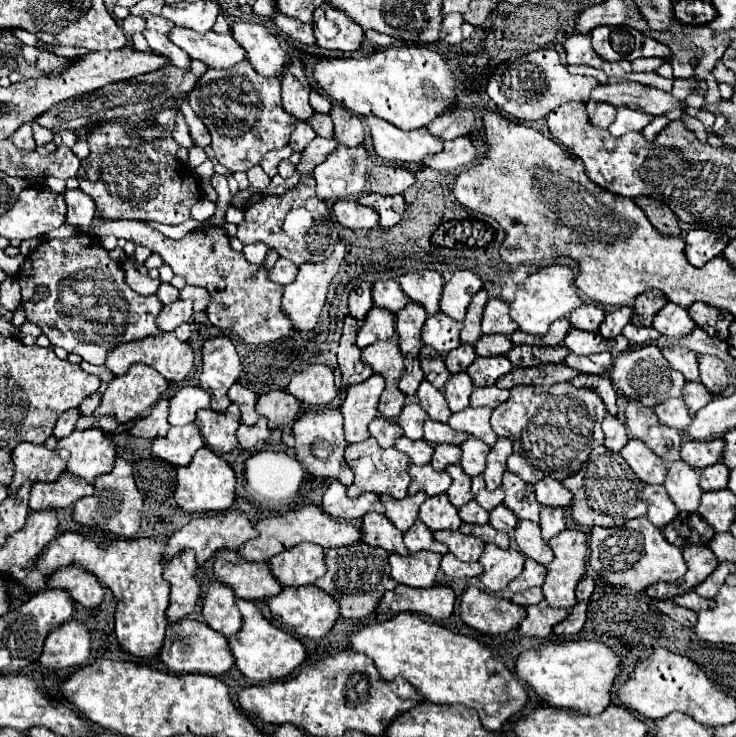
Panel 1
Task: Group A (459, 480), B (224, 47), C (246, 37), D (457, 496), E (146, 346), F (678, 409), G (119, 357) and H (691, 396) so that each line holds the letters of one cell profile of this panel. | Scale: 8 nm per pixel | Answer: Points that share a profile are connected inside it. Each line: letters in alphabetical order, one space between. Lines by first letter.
A D
B
C
E G
F
H

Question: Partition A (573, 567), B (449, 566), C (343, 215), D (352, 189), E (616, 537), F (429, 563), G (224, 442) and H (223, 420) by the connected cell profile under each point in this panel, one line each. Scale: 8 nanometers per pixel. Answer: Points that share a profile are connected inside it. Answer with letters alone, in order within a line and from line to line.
A
B
C
D
E
F
G H

